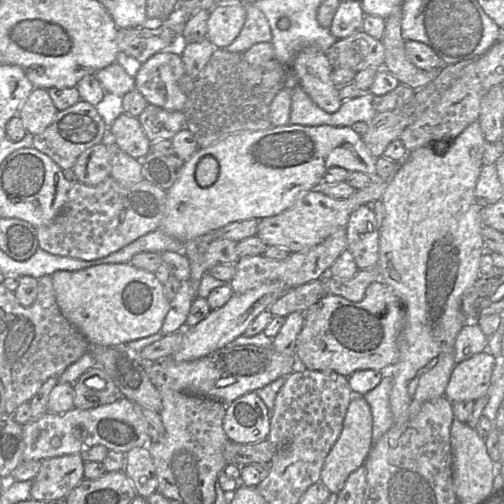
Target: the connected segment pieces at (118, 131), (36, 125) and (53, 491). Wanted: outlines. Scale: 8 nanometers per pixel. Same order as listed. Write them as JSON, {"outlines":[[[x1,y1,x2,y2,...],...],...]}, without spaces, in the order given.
{"outlines":[[[122,113,110,125,109,132,116,145,137,160,142,160,150,152,151,142,137,117]],[[34,88,19,109,18,116,28,133,41,133,54,119,57,109,46,89]],[[80,454,44,459,32,480,31,498,38,501,65,498,84,479]]]}

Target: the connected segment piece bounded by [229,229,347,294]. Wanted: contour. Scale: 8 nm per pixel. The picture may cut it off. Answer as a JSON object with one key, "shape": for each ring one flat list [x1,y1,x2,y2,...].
{"shape":[[340,229,316,246,302,252,291,253,284,260,268,258,264,255,253,255,238,258,235,264,235,274,229,285,234,294,241,294,250,289,273,280,282,281,287,289,321,279,325,270,329,269,336,258,347,248,346,229]]}

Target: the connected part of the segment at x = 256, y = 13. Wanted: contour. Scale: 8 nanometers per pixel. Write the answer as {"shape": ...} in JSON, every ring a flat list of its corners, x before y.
{"shape":[[247,4,244,26,237,38,225,49,243,54,257,43,271,41,272,33,266,16,253,4]]}

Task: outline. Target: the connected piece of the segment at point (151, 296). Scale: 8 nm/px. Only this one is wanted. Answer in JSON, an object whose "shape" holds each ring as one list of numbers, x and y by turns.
{"shape":[[109,263,77,271,56,271,51,275,61,314,90,344,125,345,160,332,169,311,163,284,154,273,129,263]]}

